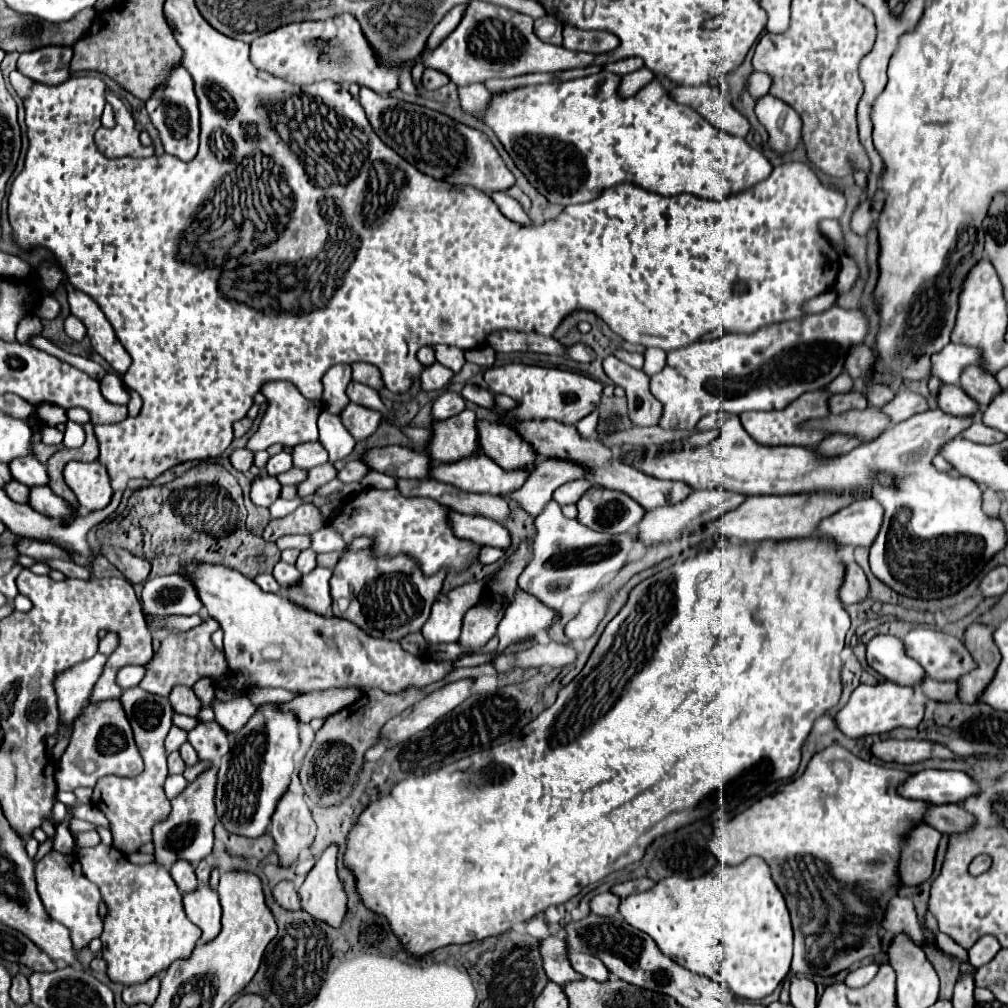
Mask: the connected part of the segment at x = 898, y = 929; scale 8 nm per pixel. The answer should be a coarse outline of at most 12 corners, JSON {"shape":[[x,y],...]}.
{"shape":[[889,900],[881,920],[881,942],[907,934],[927,944],[913,902]]}

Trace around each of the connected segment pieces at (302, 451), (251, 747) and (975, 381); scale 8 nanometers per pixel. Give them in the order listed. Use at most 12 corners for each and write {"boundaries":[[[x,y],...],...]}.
{"boundaries":[[[321,442],[297,444],[293,466],[311,470],[327,462]],[[273,704],[231,736],[217,818],[259,838],[287,792],[299,722]],[[965,368],[961,388],[981,406],[1001,390],[995,376]]]}

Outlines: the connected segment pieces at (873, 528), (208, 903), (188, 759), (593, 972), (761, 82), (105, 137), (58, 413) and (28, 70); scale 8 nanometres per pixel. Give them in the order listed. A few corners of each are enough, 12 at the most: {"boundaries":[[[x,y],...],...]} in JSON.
{"boundaries":[[[857,500],[817,526],[837,544],[871,546],[881,504]],[[197,888],[183,896],[187,918],[207,944],[221,932],[215,890]],[[189,742],[179,748],[187,766],[199,762],[197,752]],[[569,952],[569,962],[583,978],[605,982],[603,962],[591,954]],[[751,72],[747,90],[753,98],[765,96],[771,78],[763,72]],[[107,92],[115,128],[99,128],[95,144],[107,158],[153,156],[141,146],[125,104]],[[43,404],[35,416],[49,426],[67,424],[63,408]],[[49,46],[23,52],[17,70],[43,84],[69,78],[73,50]]]}

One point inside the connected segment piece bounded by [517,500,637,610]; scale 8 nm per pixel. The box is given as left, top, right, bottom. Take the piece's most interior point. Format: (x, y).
(563, 549)

